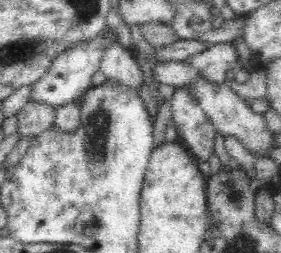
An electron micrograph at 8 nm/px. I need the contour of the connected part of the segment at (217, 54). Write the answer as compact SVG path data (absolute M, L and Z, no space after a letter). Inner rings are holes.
M231 42L211 44L204 53L192 55L186 60L190 66L198 68L202 76L208 81L222 83L226 79L226 72L233 69L238 56Z

